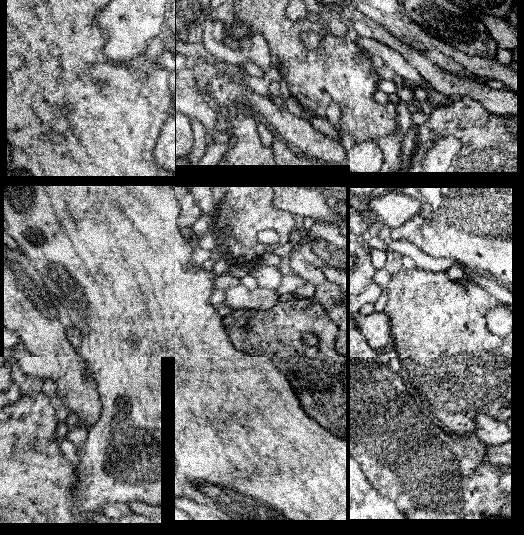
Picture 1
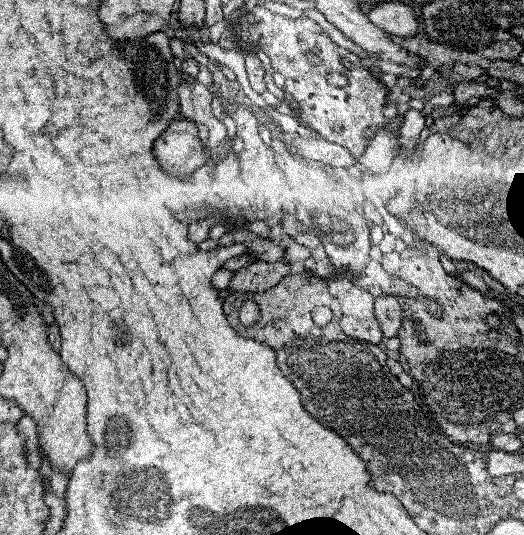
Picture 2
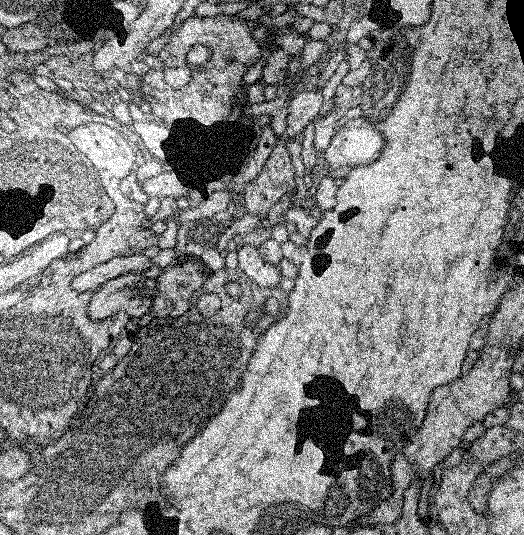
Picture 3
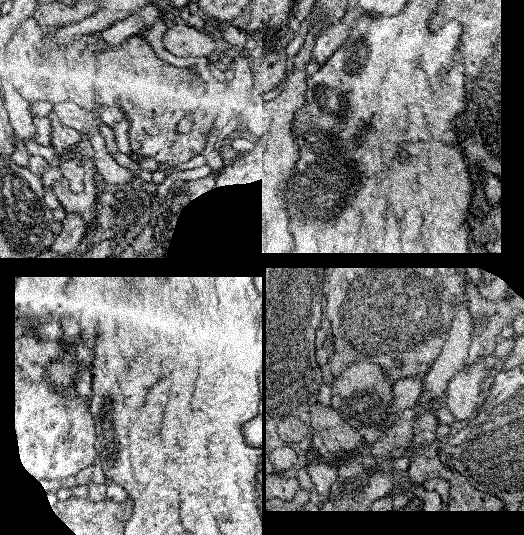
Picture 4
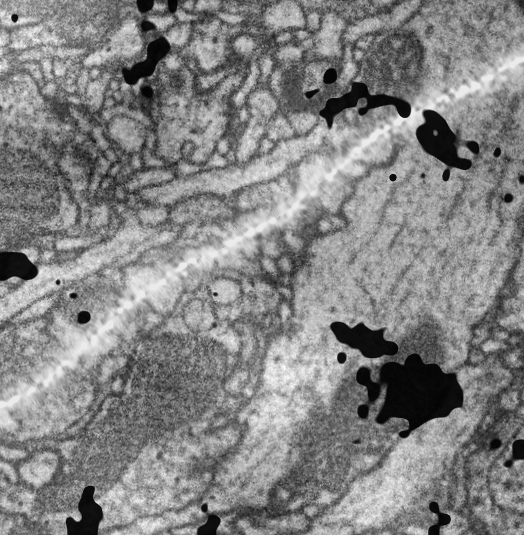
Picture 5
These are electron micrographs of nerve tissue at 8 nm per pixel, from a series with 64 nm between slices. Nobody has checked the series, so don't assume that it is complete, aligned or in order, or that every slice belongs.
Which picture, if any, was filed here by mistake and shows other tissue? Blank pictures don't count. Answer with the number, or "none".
none

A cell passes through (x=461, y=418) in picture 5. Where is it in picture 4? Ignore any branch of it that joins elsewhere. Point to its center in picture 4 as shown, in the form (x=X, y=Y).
(x=268, y=149)

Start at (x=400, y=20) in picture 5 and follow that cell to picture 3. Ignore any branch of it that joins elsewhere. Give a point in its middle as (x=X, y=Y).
(x=361, y=29)

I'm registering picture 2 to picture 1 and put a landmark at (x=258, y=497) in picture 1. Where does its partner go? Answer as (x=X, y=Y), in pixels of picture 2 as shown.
(x=258, y=510)

